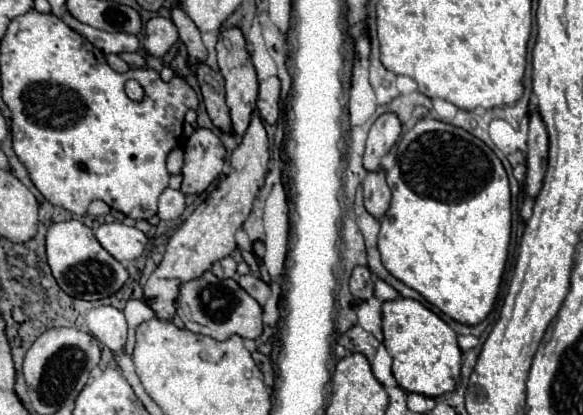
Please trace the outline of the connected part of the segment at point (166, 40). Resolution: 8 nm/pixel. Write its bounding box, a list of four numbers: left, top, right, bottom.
[143,16,179,58]

